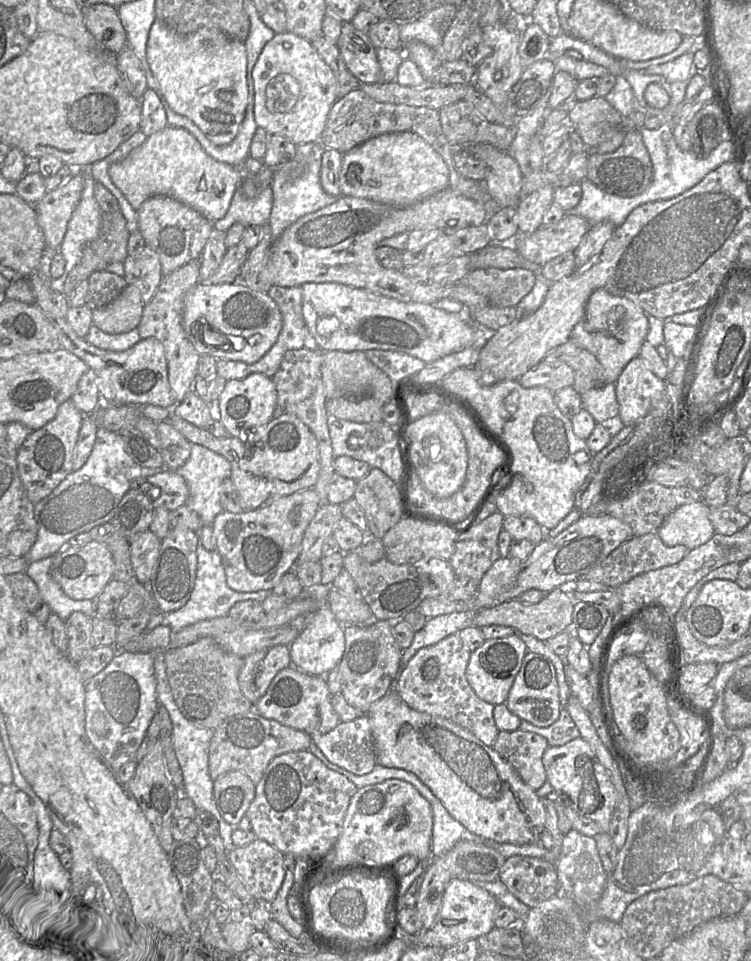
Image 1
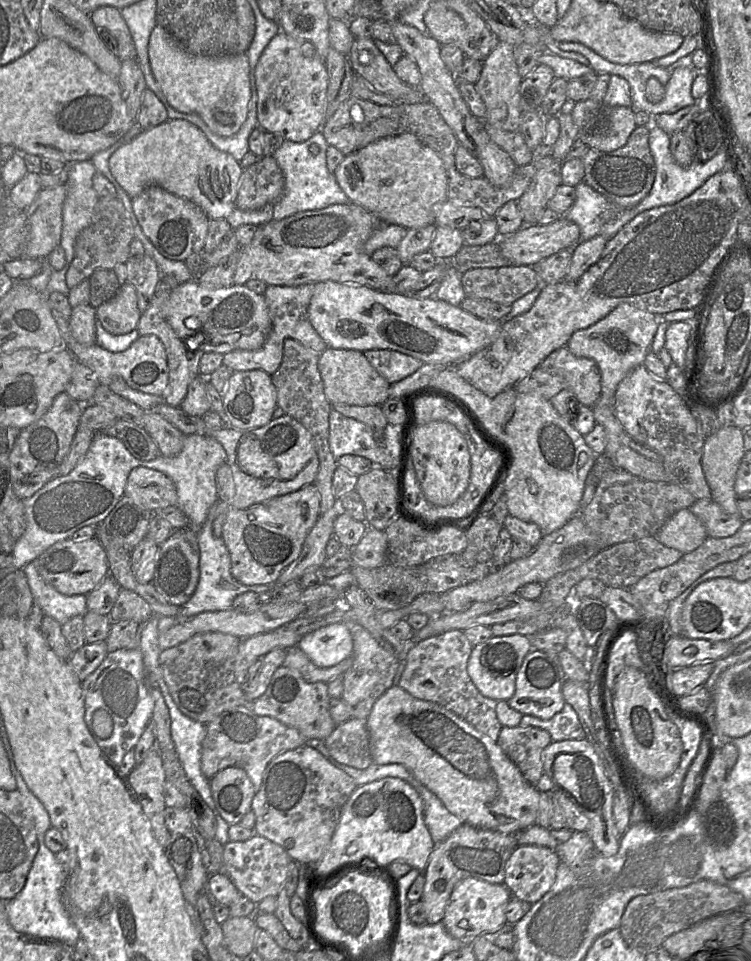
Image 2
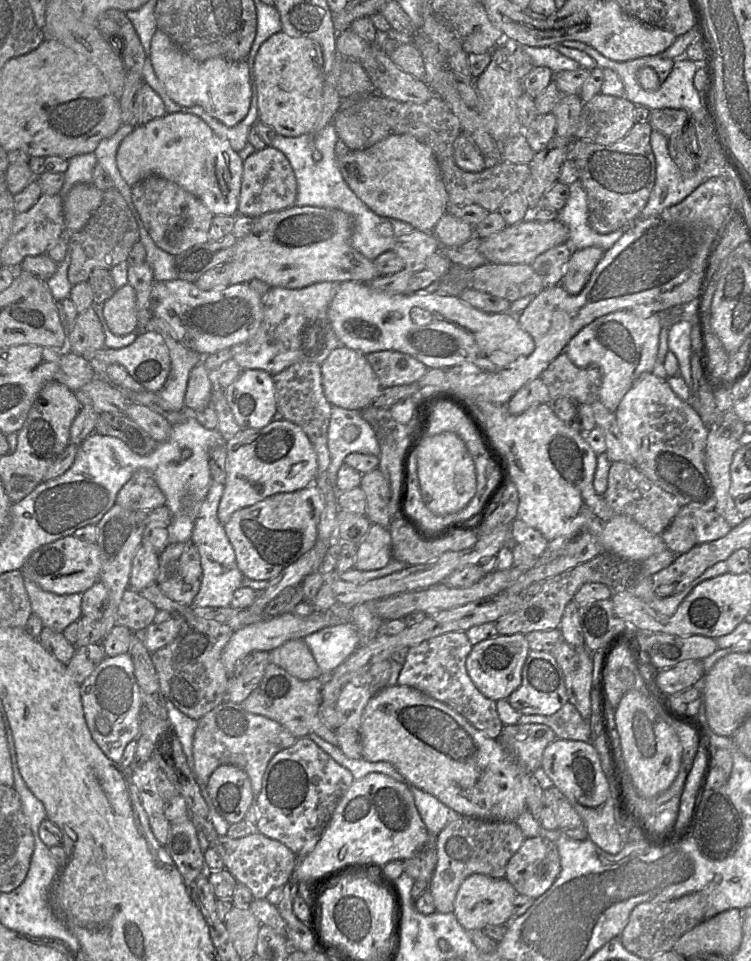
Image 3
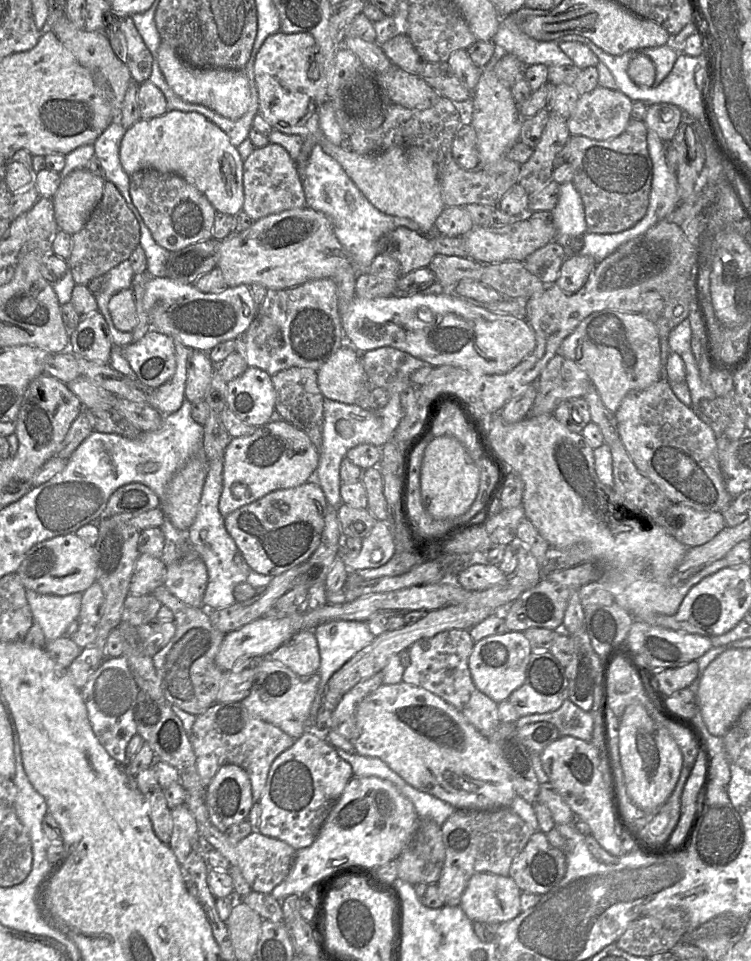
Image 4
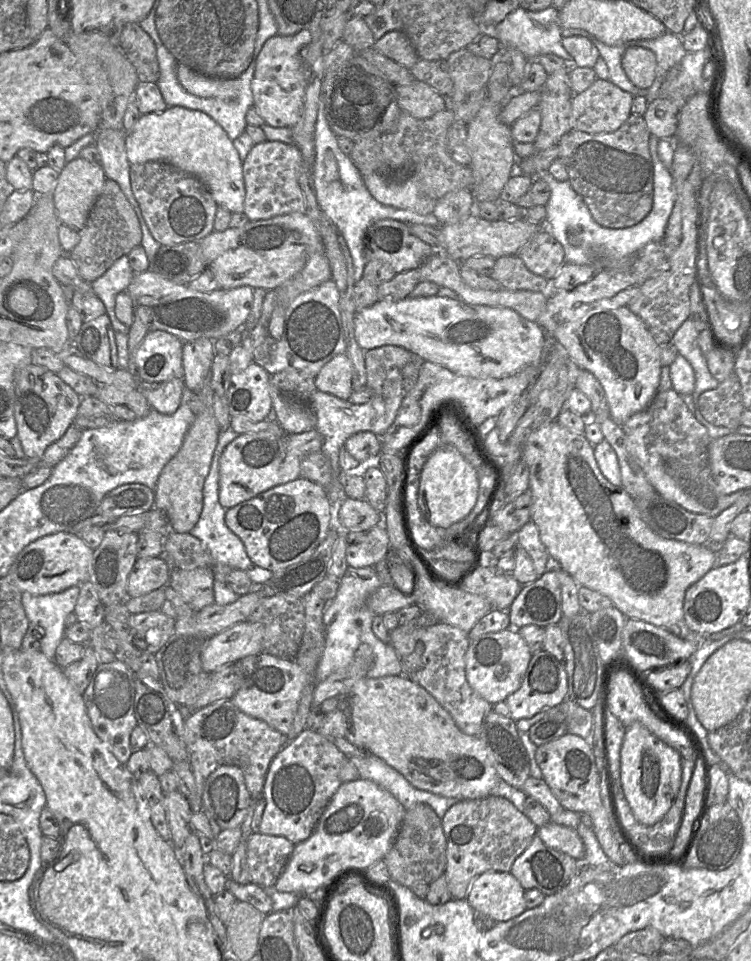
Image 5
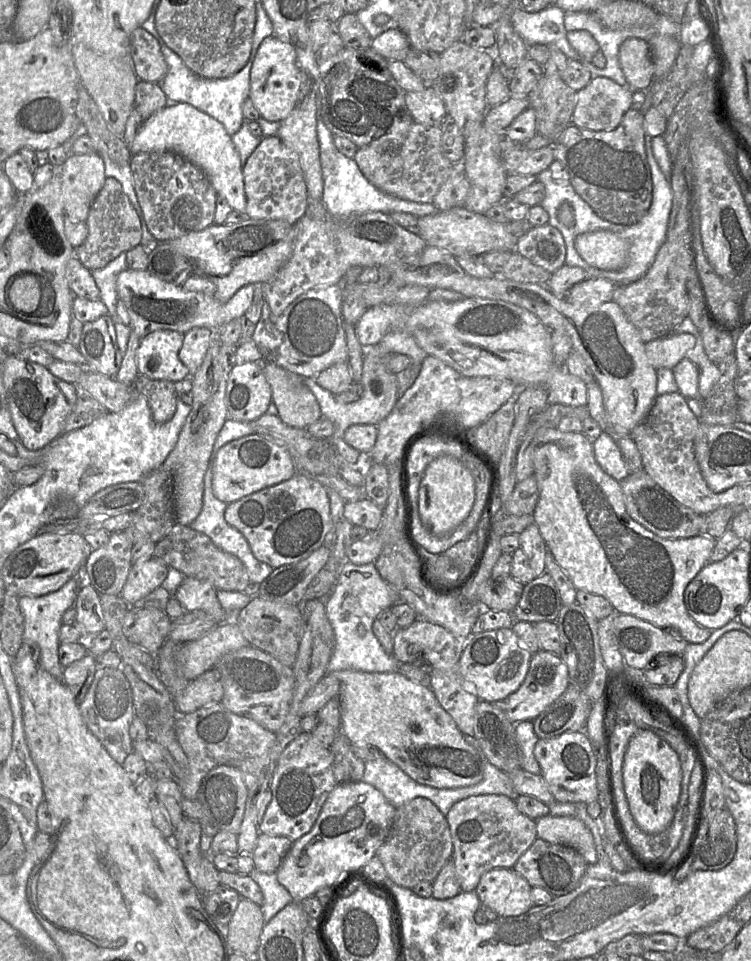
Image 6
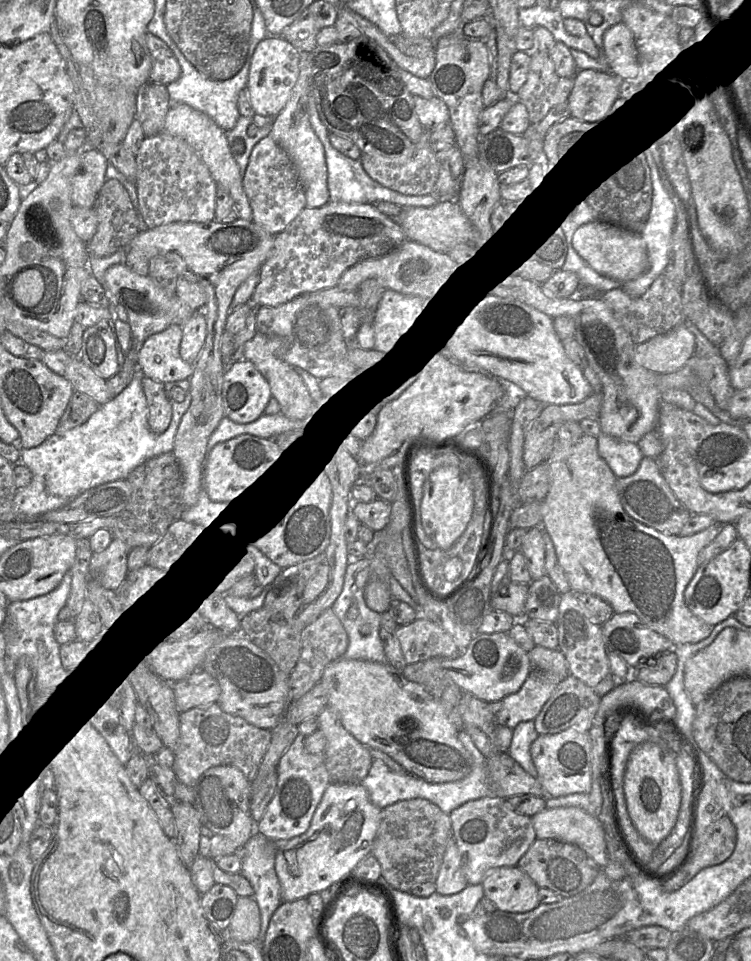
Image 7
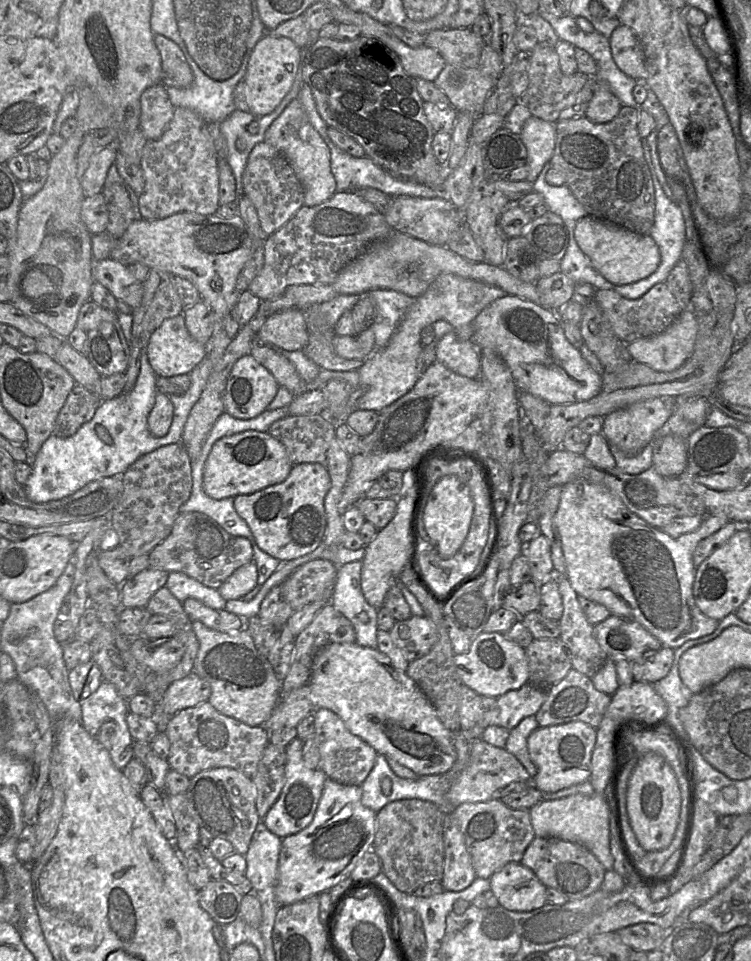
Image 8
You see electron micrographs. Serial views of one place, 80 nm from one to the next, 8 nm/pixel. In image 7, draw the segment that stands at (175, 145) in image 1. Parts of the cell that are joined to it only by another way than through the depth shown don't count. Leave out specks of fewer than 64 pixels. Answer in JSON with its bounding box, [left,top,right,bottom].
[163,104,252,221]

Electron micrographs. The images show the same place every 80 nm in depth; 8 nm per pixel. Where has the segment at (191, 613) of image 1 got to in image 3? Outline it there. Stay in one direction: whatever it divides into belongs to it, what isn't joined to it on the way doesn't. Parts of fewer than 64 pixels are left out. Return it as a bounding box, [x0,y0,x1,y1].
[191,481,269,609]

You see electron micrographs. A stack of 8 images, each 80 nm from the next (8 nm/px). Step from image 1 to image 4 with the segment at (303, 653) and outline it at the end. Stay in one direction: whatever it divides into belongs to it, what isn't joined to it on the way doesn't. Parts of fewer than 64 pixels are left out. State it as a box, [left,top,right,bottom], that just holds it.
[310,621,375,725]

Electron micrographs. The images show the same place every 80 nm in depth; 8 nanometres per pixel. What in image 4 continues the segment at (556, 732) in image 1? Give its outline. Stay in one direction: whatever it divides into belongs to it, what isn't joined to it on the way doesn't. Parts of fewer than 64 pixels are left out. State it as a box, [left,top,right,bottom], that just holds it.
[515,699,593,742]

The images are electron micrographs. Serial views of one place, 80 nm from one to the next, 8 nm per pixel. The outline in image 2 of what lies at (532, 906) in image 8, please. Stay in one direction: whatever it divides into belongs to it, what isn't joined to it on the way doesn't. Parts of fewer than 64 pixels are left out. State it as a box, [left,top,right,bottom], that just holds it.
[441,877,512,940]

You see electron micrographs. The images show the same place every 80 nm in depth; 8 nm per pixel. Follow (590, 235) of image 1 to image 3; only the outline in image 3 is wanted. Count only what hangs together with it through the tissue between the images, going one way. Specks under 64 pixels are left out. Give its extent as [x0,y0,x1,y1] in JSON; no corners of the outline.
[560,247,604,295]

